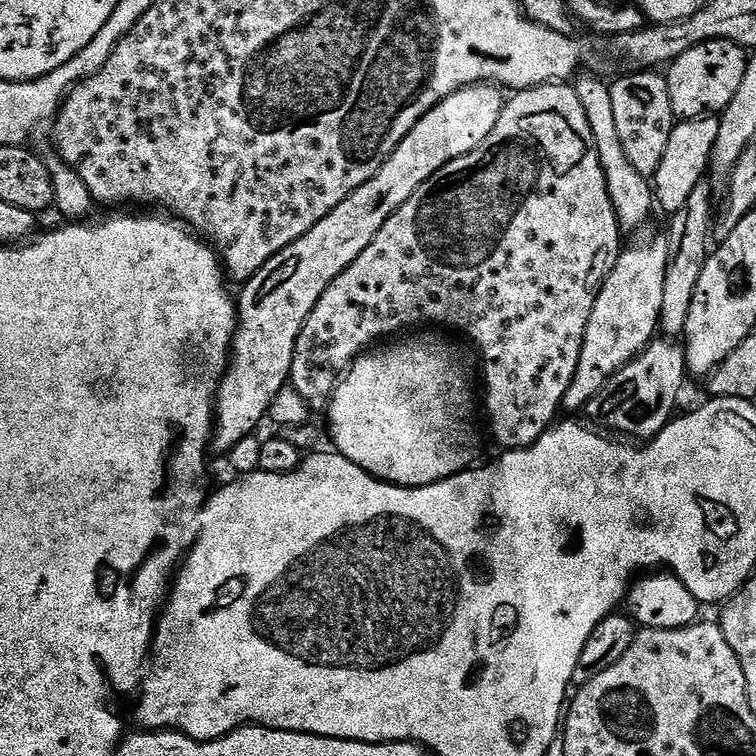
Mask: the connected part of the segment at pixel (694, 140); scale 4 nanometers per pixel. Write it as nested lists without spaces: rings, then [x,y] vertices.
[[[715,115],[701,116],[699,120],[680,120],[673,127],[670,142],[666,142],[666,154],[662,154],[662,166],[658,166],[654,177],[654,200],[668,214],[682,210],[690,198],[694,186],[705,179],[712,162],[714,142],[718,136],[719,119]]]

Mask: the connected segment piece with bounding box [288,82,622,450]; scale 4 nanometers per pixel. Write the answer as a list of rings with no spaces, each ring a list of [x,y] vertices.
[[[557,82],[515,93],[505,103],[494,130],[486,134],[486,142],[470,150],[470,154],[454,158],[454,162],[442,166],[442,170],[426,178],[426,182],[422,182],[422,186],[418,186],[418,190],[410,194],[408,201],[387,220],[382,230],[378,230],[374,242],[370,242],[370,246],[366,246],[366,250],[362,250],[362,254],[358,254],[358,258],[354,258],[354,262],[350,262],[350,266],[346,266],[346,270],[342,270],[342,274],[338,274],[338,278],[330,282],[330,286],[326,286],[322,298],[318,298],[318,306],[310,310],[310,318],[306,318],[298,334],[294,362],[288,375],[290,387],[302,394],[302,398],[306,398],[313,413],[323,413],[344,379],[345,372],[373,345],[387,341],[405,330],[415,329],[412,328],[415,324],[441,324],[444,328],[453,328],[454,331],[469,336],[480,347],[480,360],[484,363],[484,392],[488,395],[488,424],[492,427],[493,438],[504,450],[528,448],[557,423],[556,415],[561,415],[566,390],[570,390],[570,382],[574,382],[574,374],[578,370],[578,358],[582,354],[590,310],[594,310],[600,288],[610,270],[614,270],[622,251],[620,236],[622,237],[622,229],[606,190],[606,178],[598,150],[594,146],[594,134],[590,134],[590,122],[586,122],[586,110],[582,110],[582,105],[578,103],[575,87],[568,82]]]

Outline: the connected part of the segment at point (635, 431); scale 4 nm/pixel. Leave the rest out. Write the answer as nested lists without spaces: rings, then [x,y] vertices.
[[[672,338],[653,339],[629,364],[622,365],[610,377],[604,389],[588,403],[587,415],[592,415],[601,424],[601,429],[609,428],[604,429],[609,433],[625,432],[628,435],[625,437],[633,441],[647,442],[656,437],[668,421],[673,419],[680,391],[684,388],[684,376],[688,375],[683,343]]]

